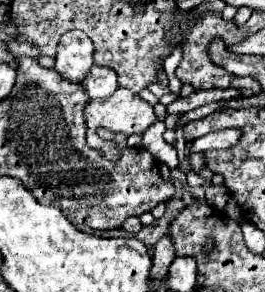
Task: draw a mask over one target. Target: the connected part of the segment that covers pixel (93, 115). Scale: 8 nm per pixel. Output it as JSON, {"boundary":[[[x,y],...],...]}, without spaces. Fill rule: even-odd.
{"boundary":[[[120,86],[116,94],[108,98],[88,100],[88,106],[84,106],[84,120],[90,136],[96,134],[96,128],[108,128],[130,136],[144,134],[144,130],[156,120],[156,114],[146,100]]]}

